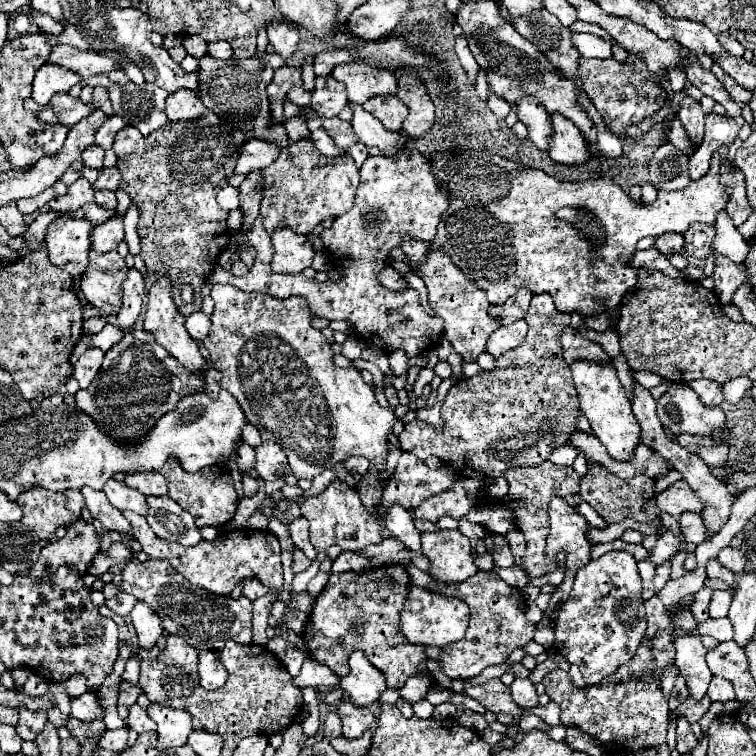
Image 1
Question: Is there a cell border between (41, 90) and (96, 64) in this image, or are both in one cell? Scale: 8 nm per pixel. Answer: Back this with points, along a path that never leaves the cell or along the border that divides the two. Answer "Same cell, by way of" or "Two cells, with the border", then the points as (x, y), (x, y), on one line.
Two cells, with the border (45, 64), (65, 67), (66, 69), (74, 71), (74, 73), (80, 75), (81, 78)

